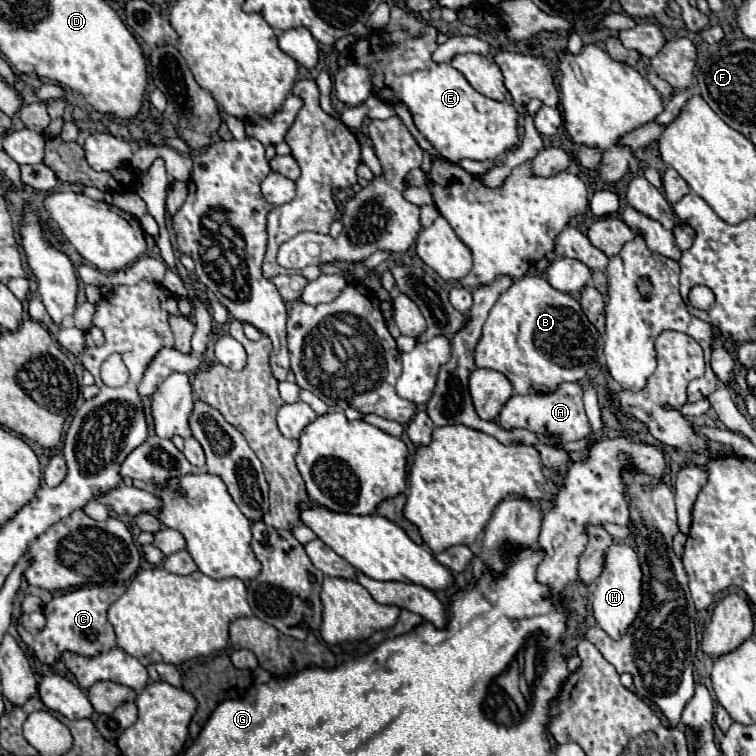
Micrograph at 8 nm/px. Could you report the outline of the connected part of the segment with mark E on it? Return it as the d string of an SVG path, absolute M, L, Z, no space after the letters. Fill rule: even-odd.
M394 6L388 26L354 44L354 60L374 70L372 84L378 98L386 102L402 100L408 106L416 128L446 160L496 160L520 142L518 112L512 102L498 102L476 92L464 74L450 64L432 62L430 54L436 50L436 36L434 26ZM402 26L406 26L406 30L402 30Z

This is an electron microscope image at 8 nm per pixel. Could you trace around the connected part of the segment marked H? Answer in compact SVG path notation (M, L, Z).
M616 542L606 550L606 566L600 574L594 592L592 592L592 610L598 626L610 638L622 638L628 632L628 626L636 620L642 606L642 570L634 548L624 542Z

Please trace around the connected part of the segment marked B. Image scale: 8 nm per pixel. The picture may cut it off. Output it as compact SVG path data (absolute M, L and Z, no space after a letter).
M526 274L524 278L514 280L512 286L504 294L500 294L496 304L492 306L488 320L484 322L482 328L482 338L474 350L474 358L478 368L502 372L512 382L516 394L528 394L554 390L560 382L580 382L598 364L602 350L604 350L602 334L586 318L578 300L574 300L566 292L552 288L546 278Z

